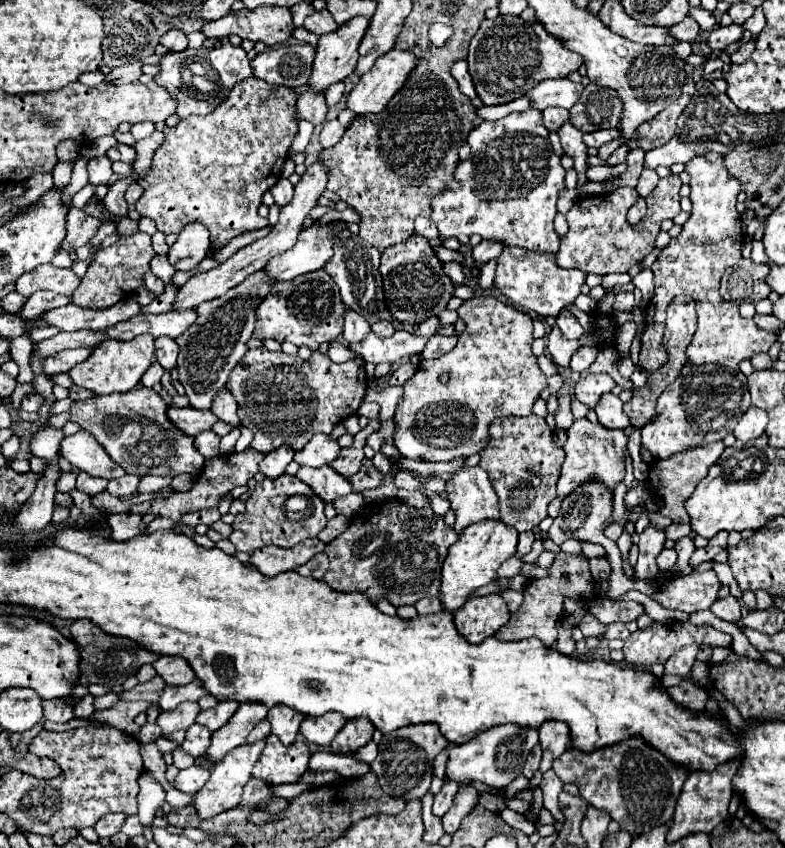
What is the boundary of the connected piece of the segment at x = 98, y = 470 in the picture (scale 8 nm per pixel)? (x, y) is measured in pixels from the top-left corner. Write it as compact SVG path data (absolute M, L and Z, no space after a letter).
M80 430L74 436L66 436L60 446L60 454L78 470L100 476L106 480L114 480L124 476L126 472L106 454L106 450L94 440L94 436L86 430Z

